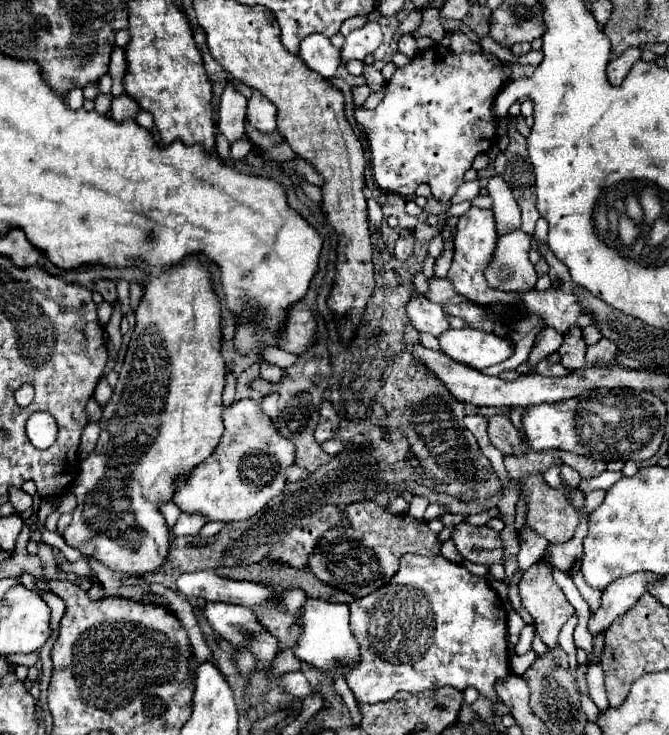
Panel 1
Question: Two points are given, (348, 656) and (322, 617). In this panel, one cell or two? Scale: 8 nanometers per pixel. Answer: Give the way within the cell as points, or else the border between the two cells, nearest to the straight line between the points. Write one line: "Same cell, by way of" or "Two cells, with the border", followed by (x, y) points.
Same cell, by way of (341, 637)

